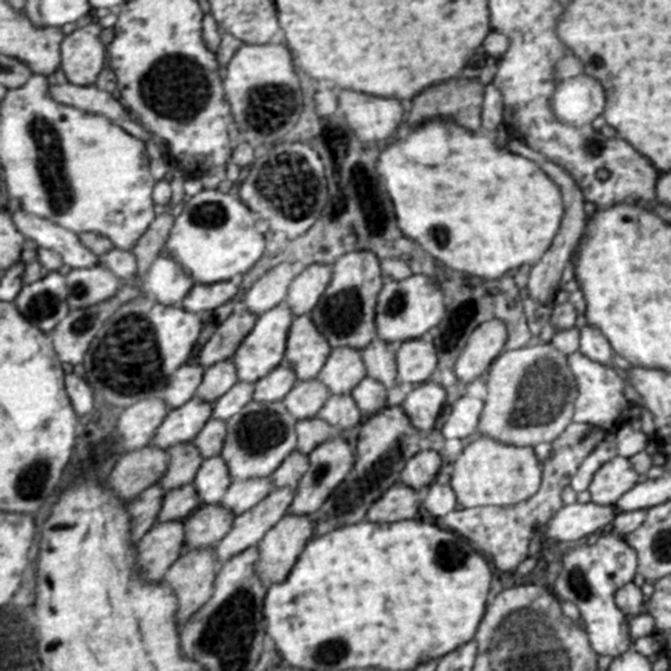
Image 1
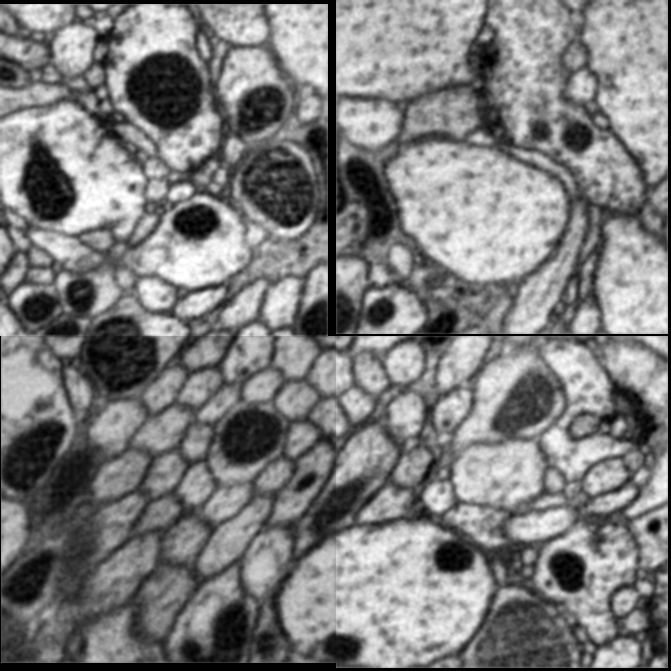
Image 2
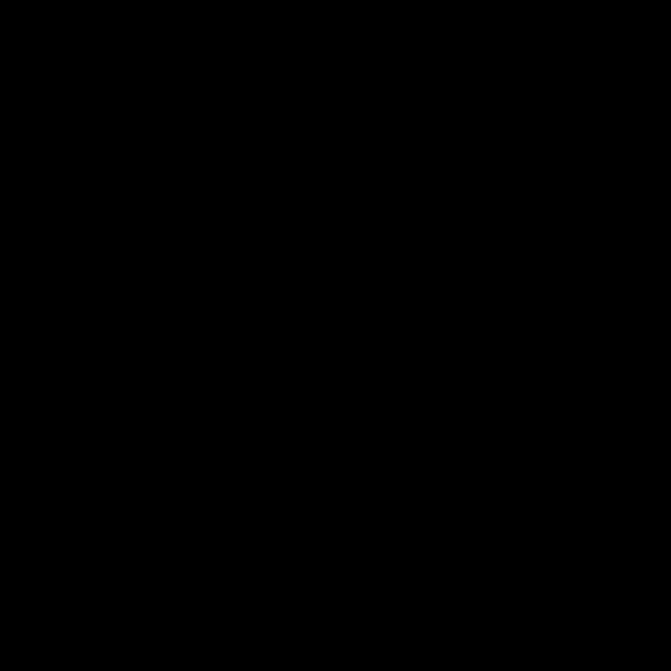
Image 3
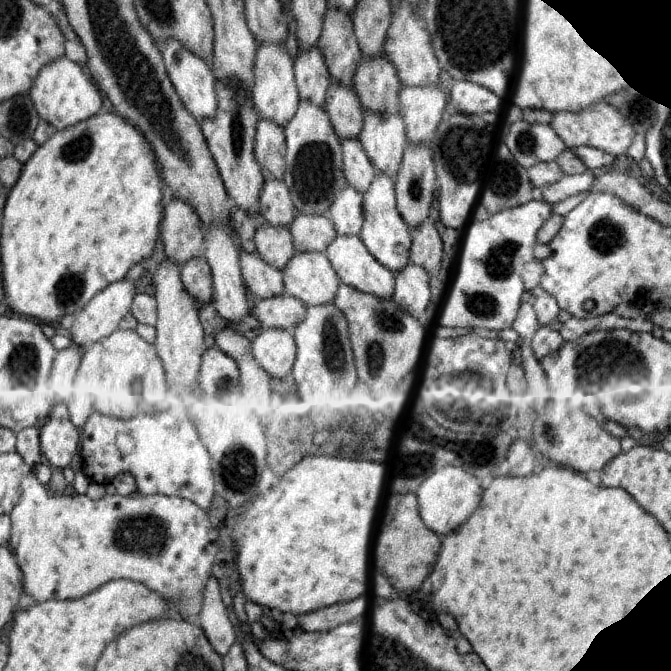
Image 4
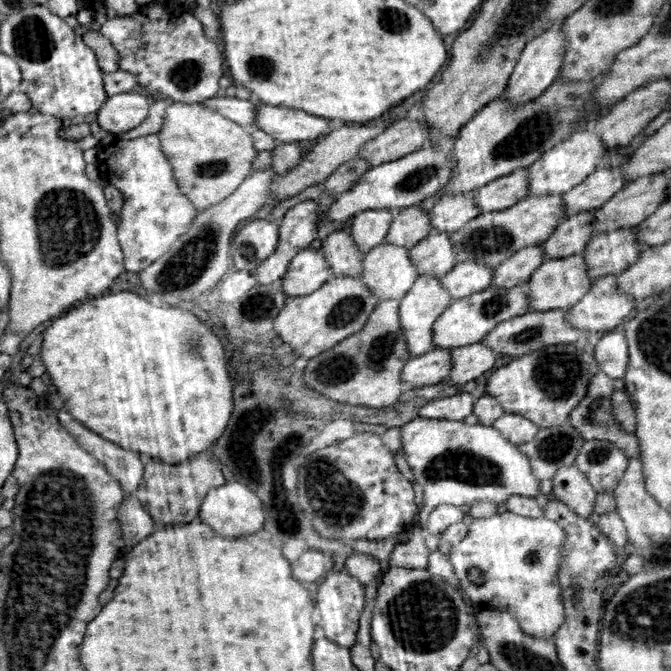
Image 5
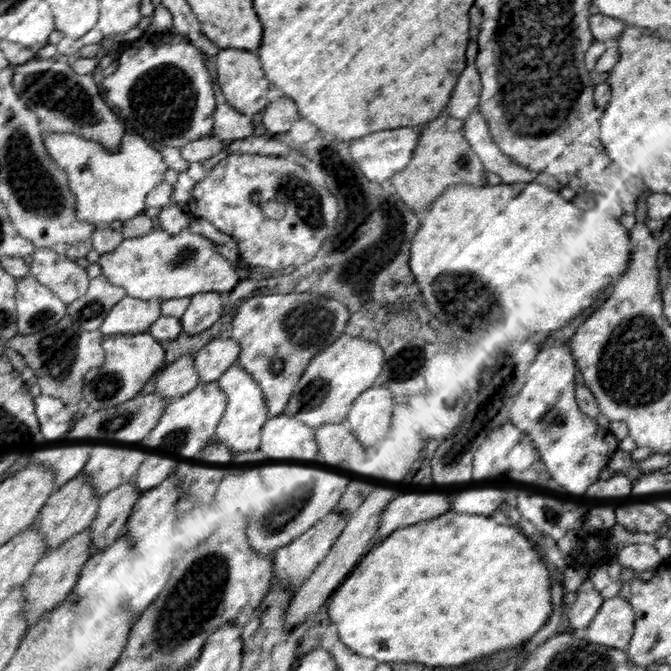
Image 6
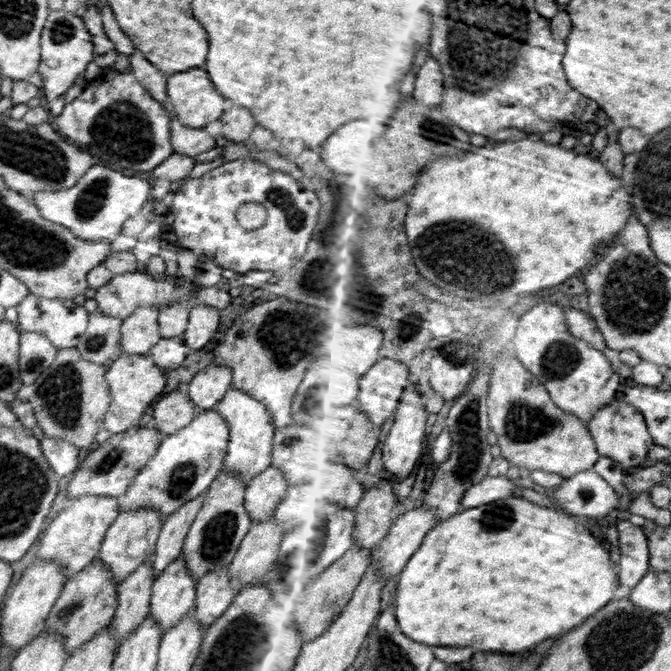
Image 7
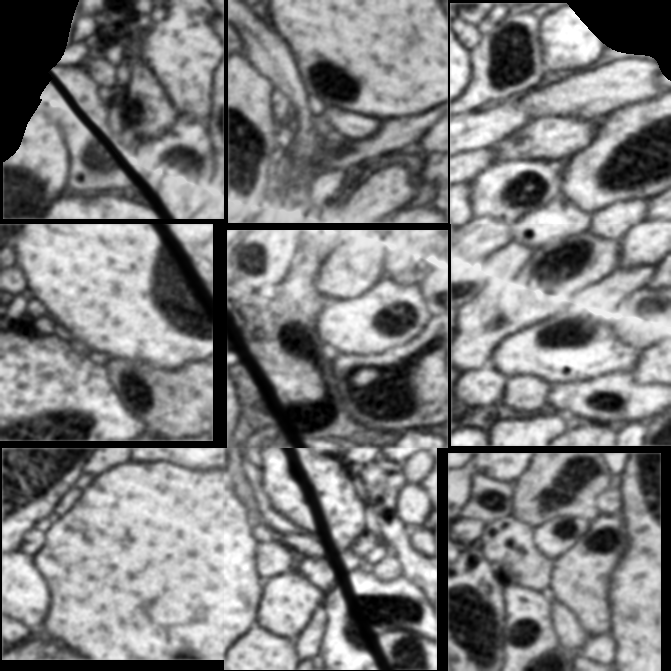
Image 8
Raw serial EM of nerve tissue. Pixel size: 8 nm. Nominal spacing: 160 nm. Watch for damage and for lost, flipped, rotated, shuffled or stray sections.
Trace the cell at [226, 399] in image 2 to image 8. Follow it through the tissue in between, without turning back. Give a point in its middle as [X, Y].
[618, 283]

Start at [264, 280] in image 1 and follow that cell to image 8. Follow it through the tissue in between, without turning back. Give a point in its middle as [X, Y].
[528, 392]

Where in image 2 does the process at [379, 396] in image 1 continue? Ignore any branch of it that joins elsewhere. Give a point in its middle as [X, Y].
[359, 406]

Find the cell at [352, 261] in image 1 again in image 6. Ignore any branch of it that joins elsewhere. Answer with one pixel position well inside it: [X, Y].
[278, 336]

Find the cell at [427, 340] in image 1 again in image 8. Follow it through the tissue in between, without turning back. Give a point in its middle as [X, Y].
[349, 271]

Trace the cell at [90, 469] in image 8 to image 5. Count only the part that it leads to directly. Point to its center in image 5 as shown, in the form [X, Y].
[127, 470]

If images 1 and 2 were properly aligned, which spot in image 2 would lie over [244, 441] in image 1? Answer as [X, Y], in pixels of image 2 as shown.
[244, 433]

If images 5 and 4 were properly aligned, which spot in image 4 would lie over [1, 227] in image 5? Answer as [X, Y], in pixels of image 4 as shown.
[114, 597]

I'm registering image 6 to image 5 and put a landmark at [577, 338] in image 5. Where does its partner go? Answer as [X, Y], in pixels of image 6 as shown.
[99, 423]

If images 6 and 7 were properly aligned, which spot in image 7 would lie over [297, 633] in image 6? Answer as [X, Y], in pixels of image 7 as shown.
[351, 643]

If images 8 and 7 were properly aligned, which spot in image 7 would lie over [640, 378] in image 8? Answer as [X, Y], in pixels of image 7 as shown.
[83, 512]

